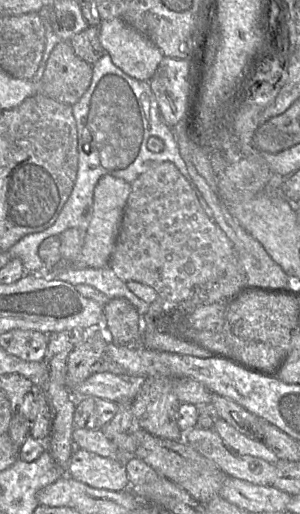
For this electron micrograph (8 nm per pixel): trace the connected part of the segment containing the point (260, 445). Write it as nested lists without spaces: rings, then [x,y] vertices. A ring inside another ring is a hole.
[[[222,419],[215,423],[214,430],[229,448],[241,455],[261,458],[271,464],[279,460],[262,441],[247,437]]]

